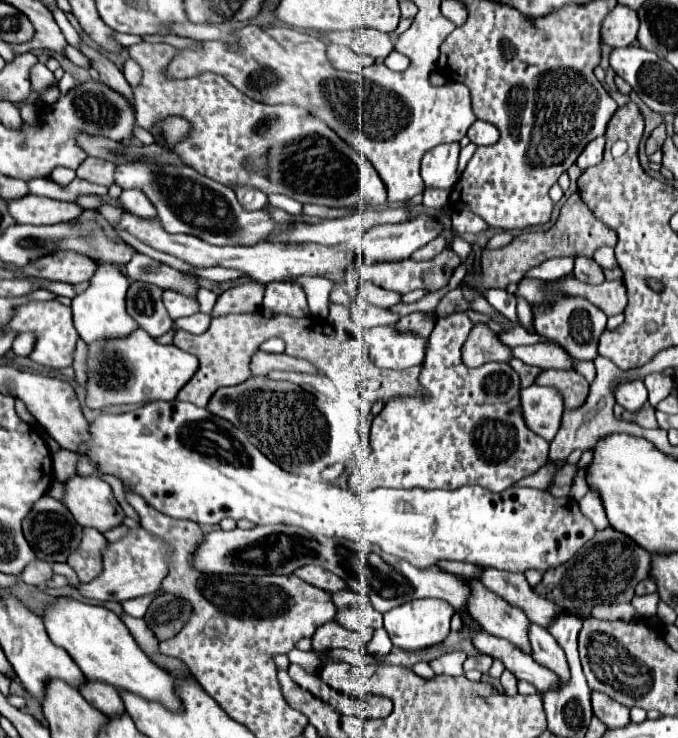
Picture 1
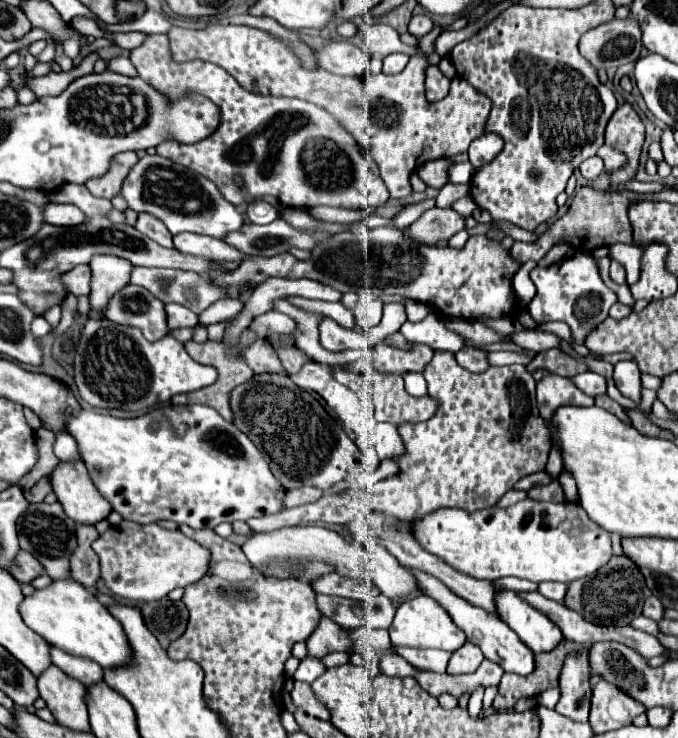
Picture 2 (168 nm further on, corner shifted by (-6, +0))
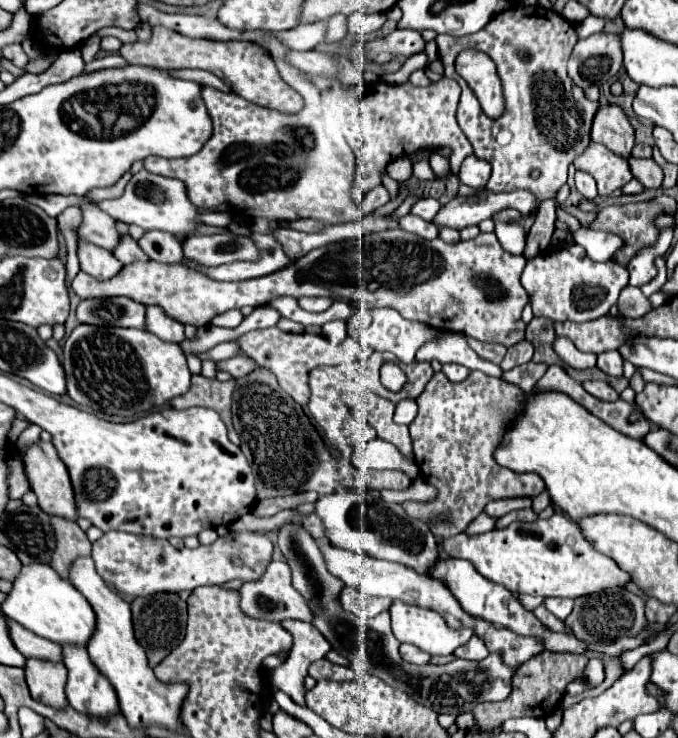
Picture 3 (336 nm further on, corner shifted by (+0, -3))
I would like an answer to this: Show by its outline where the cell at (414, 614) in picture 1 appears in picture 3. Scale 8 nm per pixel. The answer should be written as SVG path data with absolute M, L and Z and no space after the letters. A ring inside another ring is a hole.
M395 601L391 607L391 627L393 627L393 635L397 637L399 643L411 643L429 655L453 655L453 651L459 645L467 643L475 635L473 629L457 629L457 631L449 629L445 619L437 611L409 605L403 601Z

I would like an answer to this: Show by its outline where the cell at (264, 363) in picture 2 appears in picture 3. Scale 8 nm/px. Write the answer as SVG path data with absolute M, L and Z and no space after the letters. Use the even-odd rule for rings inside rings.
M237 355L237 357L231 357L227 361L217 363L215 367L217 367L217 371L227 371L231 377L239 379L239 377L245 377L247 373L251 373L255 369L255 361L251 357Z

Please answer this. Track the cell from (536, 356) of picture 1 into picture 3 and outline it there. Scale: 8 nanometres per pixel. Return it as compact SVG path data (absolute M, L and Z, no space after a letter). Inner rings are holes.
M437 331L437 337L417 351L417 361L433 361L433 359L439 363L459 363L471 371L477 369L491 377L501 377L501 369L495 363L479 359L477 353L459 333Z

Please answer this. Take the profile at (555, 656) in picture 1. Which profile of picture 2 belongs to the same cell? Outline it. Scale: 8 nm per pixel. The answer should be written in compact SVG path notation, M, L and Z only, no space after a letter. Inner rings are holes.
M497 590L497 610L503 622L535 652L543 654L555 650L563 640L561 630L539 610L531 608L511 590Z

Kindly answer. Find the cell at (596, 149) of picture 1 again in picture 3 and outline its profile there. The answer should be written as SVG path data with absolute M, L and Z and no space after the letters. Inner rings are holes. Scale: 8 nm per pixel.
M577 171L575 173L575 185L577 185L577 191L585 197L585 199L597 199L599 197L599 193L597 193L597 185L595 185L595 181L593 181L593 177L589 177L587 173L583 173L583 171Z

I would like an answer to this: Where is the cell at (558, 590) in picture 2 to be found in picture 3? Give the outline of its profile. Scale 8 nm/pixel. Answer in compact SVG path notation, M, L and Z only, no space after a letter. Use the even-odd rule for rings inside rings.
M549 597L545 599L545 607L559 619L565 621L569 613L573 611L573 599L563 599L563 597Z

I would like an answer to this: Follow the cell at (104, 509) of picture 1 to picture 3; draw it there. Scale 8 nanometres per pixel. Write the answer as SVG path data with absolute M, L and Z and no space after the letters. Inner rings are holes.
M39 439L37 443L21 449L19 455L23 461L25 477L31 485L31 491L37 495L39 507L49 515L57 515L57 517L65 517L65 519L77 519L77 507L73 501L73 487L69 481L69 473L67 473L67 467L63 465L63 461L59 459L53 443L45 443Z

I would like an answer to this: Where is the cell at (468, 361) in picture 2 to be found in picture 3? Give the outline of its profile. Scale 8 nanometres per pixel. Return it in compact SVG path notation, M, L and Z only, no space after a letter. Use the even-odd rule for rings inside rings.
M447 363L443 365L443 373L449 381L457 383L457 381L463 381L467 375L469 375L469 369L465 369L463 365L453 365L453 363Z

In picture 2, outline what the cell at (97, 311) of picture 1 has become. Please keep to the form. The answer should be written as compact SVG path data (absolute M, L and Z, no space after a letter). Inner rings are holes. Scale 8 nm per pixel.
M95 256L91 260L91 292L89 292L89 318L105 320L103 318L103 306L107 306L111 294L117 294L123 290L123 286L129 284L131 274L131 262L115 256Z

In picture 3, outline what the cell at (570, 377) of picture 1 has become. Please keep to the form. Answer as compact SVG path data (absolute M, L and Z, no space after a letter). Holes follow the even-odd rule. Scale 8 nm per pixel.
M585 381L583 387L587 393L591 393L593 397L597 397L601 401L617 401L619 399L619 393L605 381Z

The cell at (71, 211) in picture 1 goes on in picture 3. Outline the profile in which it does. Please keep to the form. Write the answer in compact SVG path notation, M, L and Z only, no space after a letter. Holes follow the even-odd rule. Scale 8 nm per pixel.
M85 197L85 202L81 207L83 220L79 227L79 239L91 241L107 251L117 249L121 233L115 229L113 217L97 209L97 203Z

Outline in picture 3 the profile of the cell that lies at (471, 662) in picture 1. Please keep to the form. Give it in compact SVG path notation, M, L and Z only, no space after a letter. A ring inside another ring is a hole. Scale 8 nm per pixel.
M297 505L293 509L293 517L289 523L279 527L279 549L291 567L293 573L293 587L305 597L309 609L313 609L313 621L321 635L331 643L331 647L353 661L357 655L361 663L365 665L365 671L369 675L381 677L387 685L397 687L405 693L409 693L417 703L431 707L437 713L449 713L449 715L461 715L471 711L483 701L505 701L509 693L513 691L513 677L517 669L511 669L501 661L497 653L491 653L483 661L467 661L467 659L455 659L447 665L411 665L405 663L399 655L399 641L391 633L391 621L389 613L381 613L375 619L357 619L349 611L341 609L341 603L337 601L341 589L345 587L341 579L333 577L327 571L327 565L323 561L323 555L311 537L311 533L301 525L301 517L309 515L313 511L313 505Z

